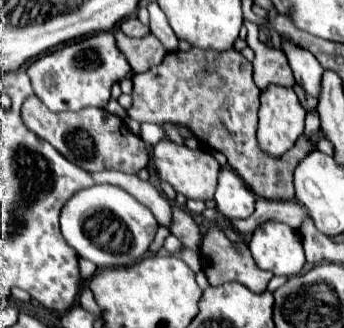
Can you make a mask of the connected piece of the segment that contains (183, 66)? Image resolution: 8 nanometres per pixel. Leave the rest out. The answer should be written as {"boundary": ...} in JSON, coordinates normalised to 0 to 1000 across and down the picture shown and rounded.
{"boundary":[[[561,143],[549,155],[491,155],[480,180],[439,204],[422,223],[404,223],[387,235],[387,326],[369,338],[369,351],[404,375],[509,375],[544,387],[578,430],[602,436],[613,454],[648,466],[666,491],[666,503],[689,521],[689,534],[730,570],[730,582],[770,607],[852,607],[852,521],[869,503],[869,491],[916,460],[916,430],[939,412],[927,393],[904,430],[875,418],[852,454],[840,454],[817,485],[782,485],[782,473],[759,466],[747,448],[747,332],[753,332],[753,290],[741,253],[735,253],[735,210],[730,192],[683,149],[666,155],[590,155],[578,143]]]}

